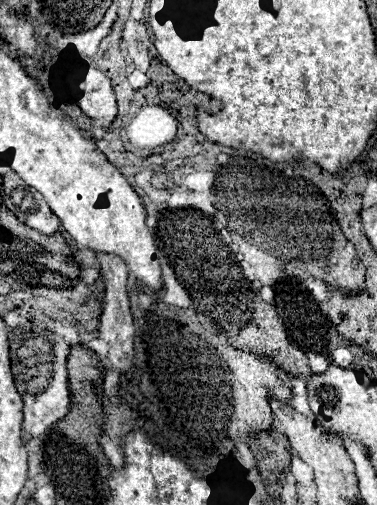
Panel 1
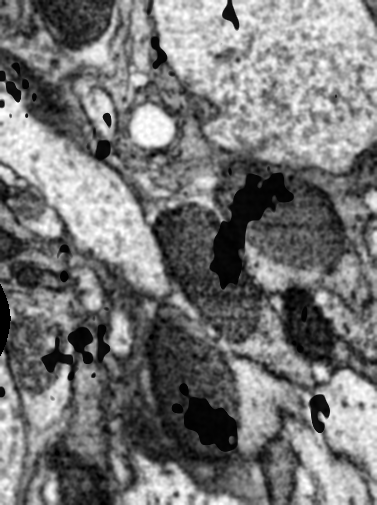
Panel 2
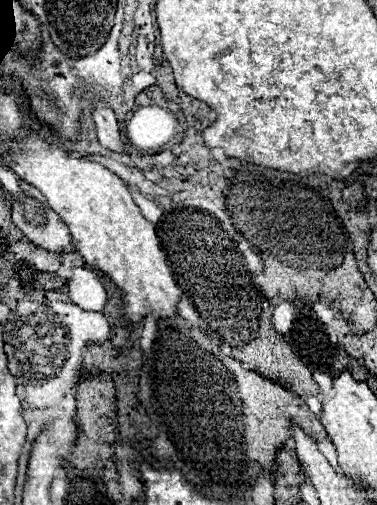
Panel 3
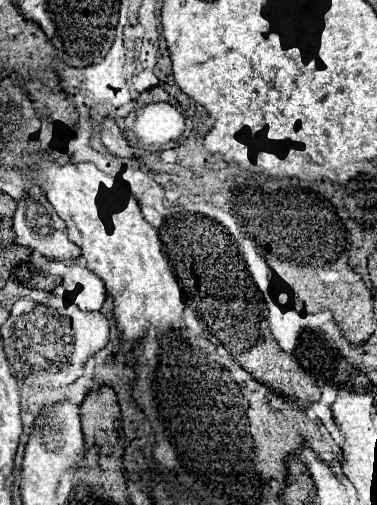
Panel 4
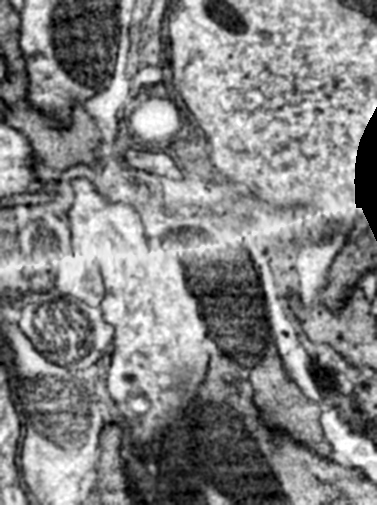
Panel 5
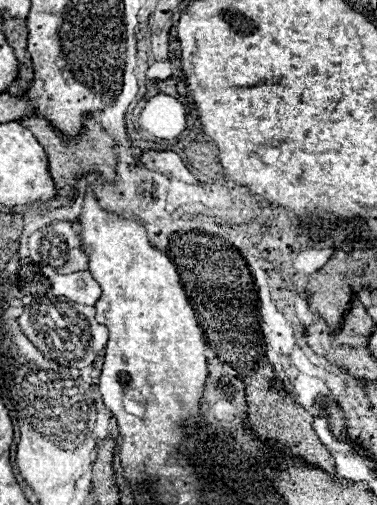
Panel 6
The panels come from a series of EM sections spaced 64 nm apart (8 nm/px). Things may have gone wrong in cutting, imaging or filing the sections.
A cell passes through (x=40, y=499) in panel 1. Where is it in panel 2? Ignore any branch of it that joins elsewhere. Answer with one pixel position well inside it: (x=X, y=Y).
(x=51, y=491)

